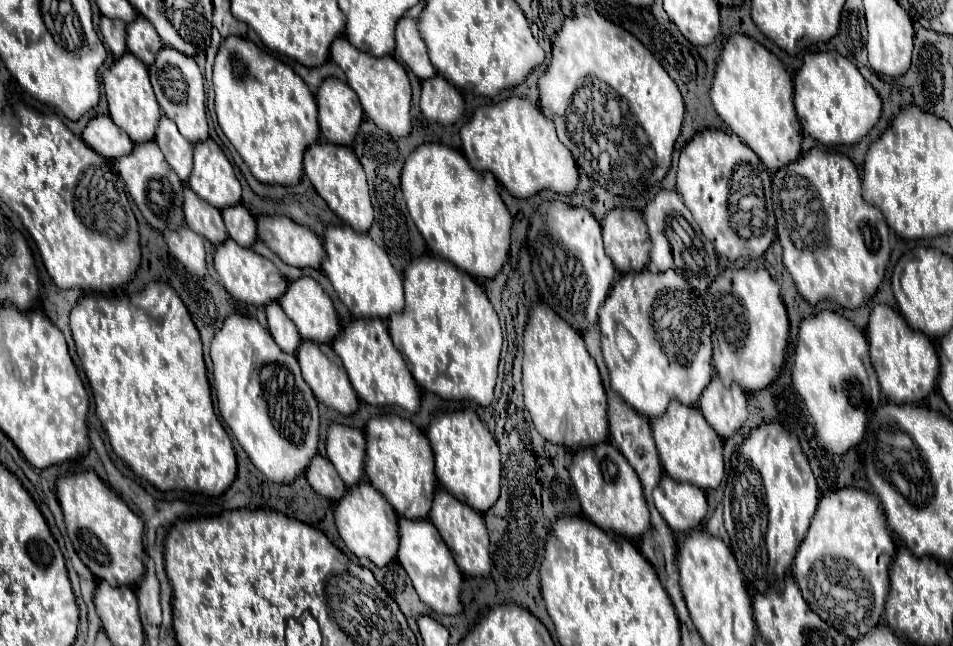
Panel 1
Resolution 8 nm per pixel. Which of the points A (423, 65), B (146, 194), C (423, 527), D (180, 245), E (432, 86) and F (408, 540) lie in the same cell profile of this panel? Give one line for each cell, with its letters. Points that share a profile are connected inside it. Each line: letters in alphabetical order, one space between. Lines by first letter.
A
B
C F
D
E

